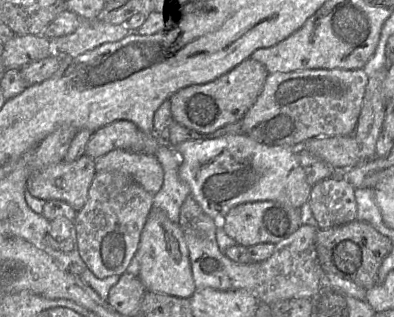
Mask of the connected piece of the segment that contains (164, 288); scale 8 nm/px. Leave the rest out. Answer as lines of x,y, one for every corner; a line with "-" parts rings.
153,209
142,229
139,245
134,255
139,261
138,278
147,291
190,298
197,290
193,280
190,255
179,223
171,221
166,213

